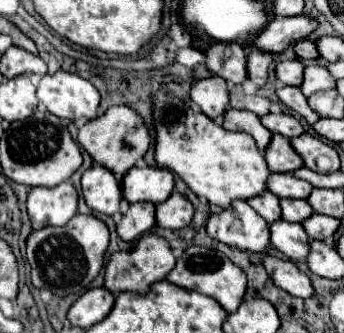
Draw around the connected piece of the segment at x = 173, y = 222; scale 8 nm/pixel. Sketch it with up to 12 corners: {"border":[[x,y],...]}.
{"border":[[181,193],[157,205],[163,229],[183,229],[193,219],[193,205]]}

